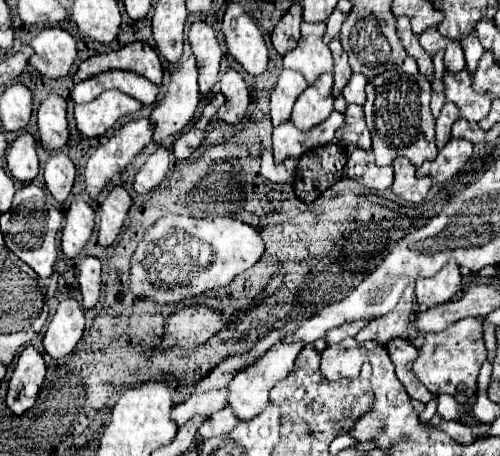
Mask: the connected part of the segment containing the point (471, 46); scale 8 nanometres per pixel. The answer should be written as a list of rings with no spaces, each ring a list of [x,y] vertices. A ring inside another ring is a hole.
[[[471,32],[469,36],[461,38],[461,46],[465,50],[465,60],[467,60],[467,70],[475,72],[479,56],[483,56],[483,46],[479,44],[479,38],[475,32]]]

